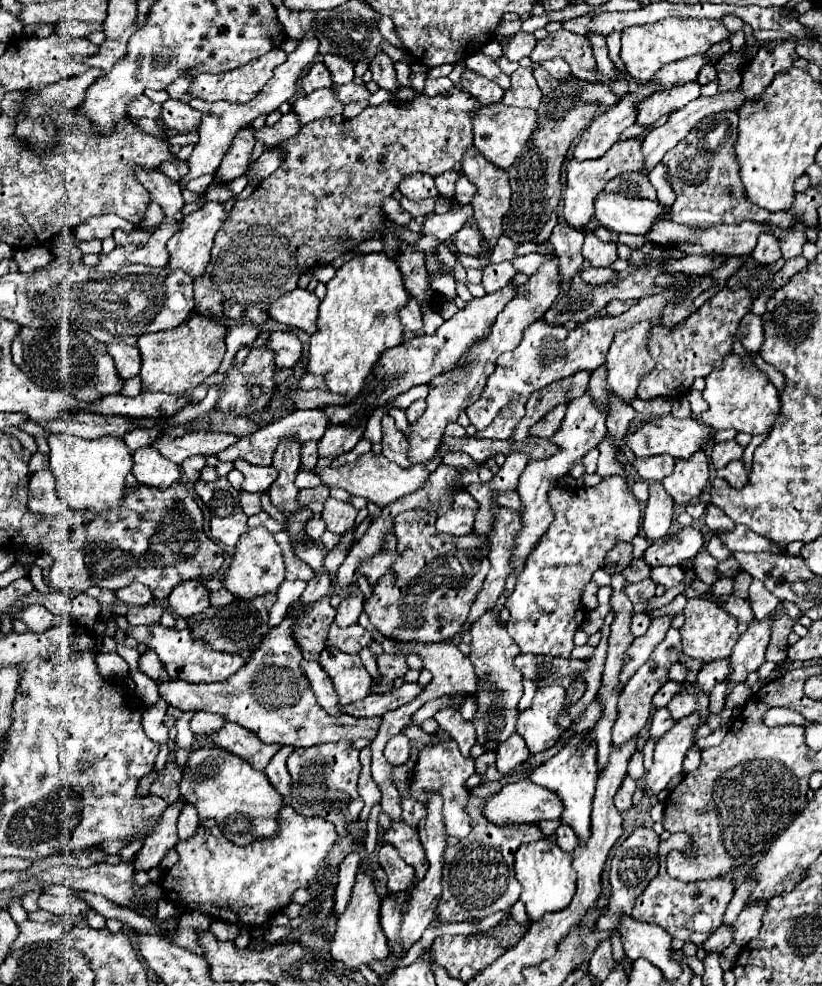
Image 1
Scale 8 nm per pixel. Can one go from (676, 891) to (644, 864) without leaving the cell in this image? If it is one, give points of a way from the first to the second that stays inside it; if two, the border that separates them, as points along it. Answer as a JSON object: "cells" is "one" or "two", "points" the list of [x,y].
{"cells":"two","points":[[631,917],[635,902],[645,891],[649,882],[658,874],[658,847],[660,841]]}

